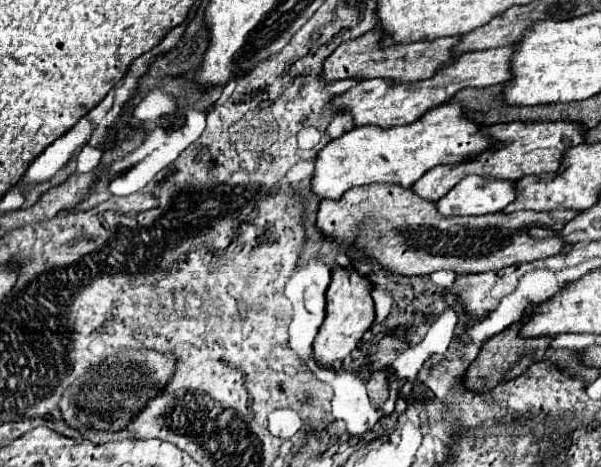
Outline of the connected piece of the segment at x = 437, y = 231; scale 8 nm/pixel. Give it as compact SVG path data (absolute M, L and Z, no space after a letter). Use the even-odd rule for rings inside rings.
M370 184L370 186L358 186L348 190L338 202L336 200L322 200L318 210L318 228L326 234L336 238L344 244L356 244L358 248L364 248L368 256L380 260L384 268L396 274L404 276L426 276L436 270L454 270L454 272L490 272L500 270L518 262L532 262L538 258L550 258L560 254L566 248L566 242L560 238L560 230L570 222L578 210L566 210L558 208L552 212L494 212L484 216L454 216L446 218L438 212L436 202L420 198L412 188L404 188L398 184ZM532 226L542 226L548 230L554 230L554 236L546 240L532 238L528 230Z

